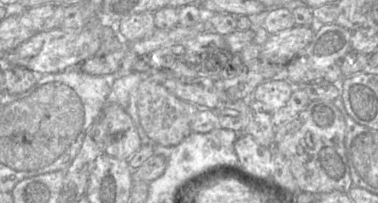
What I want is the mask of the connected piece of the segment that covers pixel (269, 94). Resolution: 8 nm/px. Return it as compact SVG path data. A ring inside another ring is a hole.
M275 78L258 85L252 99L266 112L272 114L289 100L294 85L286 78Z

